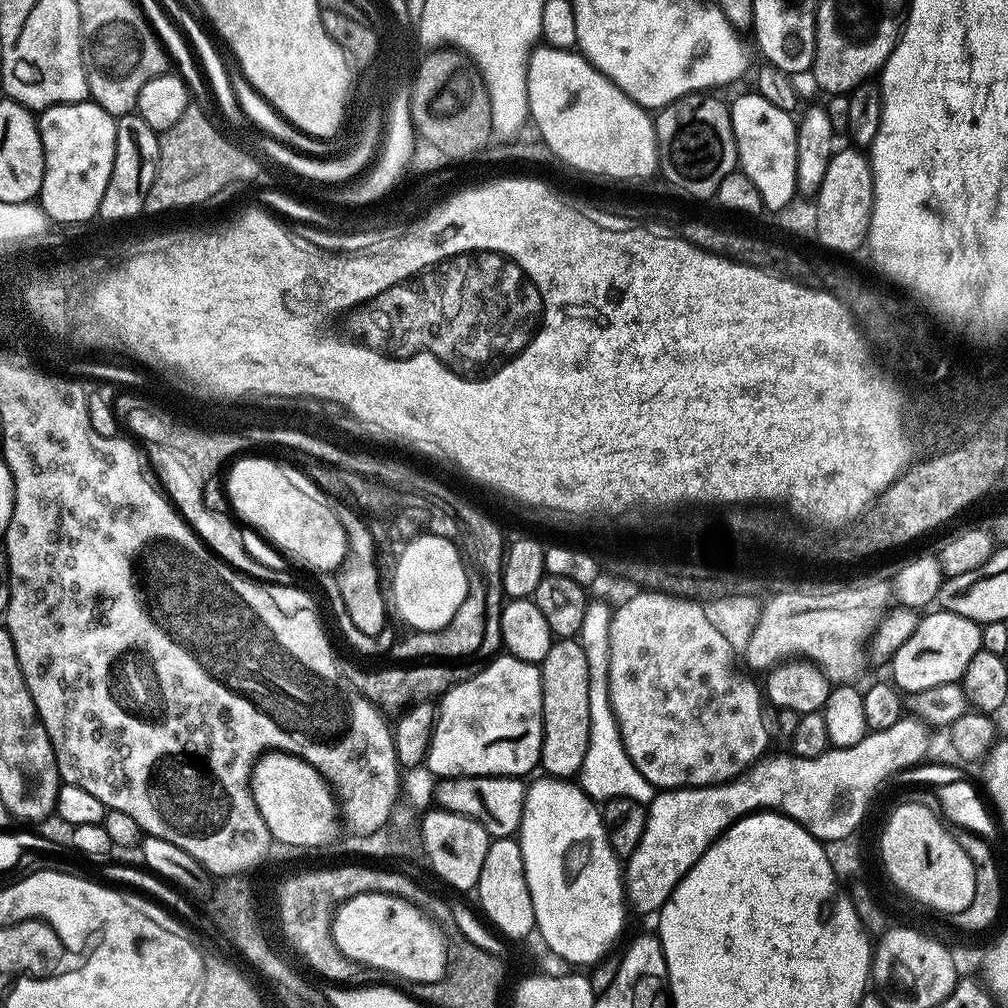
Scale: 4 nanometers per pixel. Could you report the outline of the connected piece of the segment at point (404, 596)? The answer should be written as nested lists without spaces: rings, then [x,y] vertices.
[[[420,535],[412,539],[397,555],[392,588],[390,584],[390,598],[393,607],[397,608],[403,620],[410,626],[409,629],[418,632],[436,632],[444,629],[451,618],[457,613],[468,593],[466,574],[463,573],[462,562],[459,561],[458,552],[454,549],[452,542],[446,538],[437,538],[434,535]]]

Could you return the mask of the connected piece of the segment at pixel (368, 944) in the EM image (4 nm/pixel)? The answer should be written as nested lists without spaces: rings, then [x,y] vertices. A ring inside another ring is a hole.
[[[366,893],[350,898],[332,917],[332,937],[338,950],[356,964],[401,976],[412,984],[438,982],[450,967],[450,947],[441,927],[423,909],[402,897]]]

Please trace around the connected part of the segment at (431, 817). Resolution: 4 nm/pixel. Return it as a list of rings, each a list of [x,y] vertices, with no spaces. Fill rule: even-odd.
[[[434,808],[426,816],[424,814],[420,825],[423,851],[425,854],[427,852],[430,864],[439,878],[456,890],[473,891],[492,841],[488,831],[473,819],[441,808]]]

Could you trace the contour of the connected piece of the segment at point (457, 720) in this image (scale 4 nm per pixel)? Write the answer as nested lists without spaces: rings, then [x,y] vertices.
[[[507,654],[497,655],[485,669],[478,670],[474,678],[459,683],[443,694],[437,707],[435,730],[428,748],[426,765],[438,778],[460,776],[526,776],[539,765],[541,738],[544,736],[542,712],[541,674],[537,665],[522,662]]]

